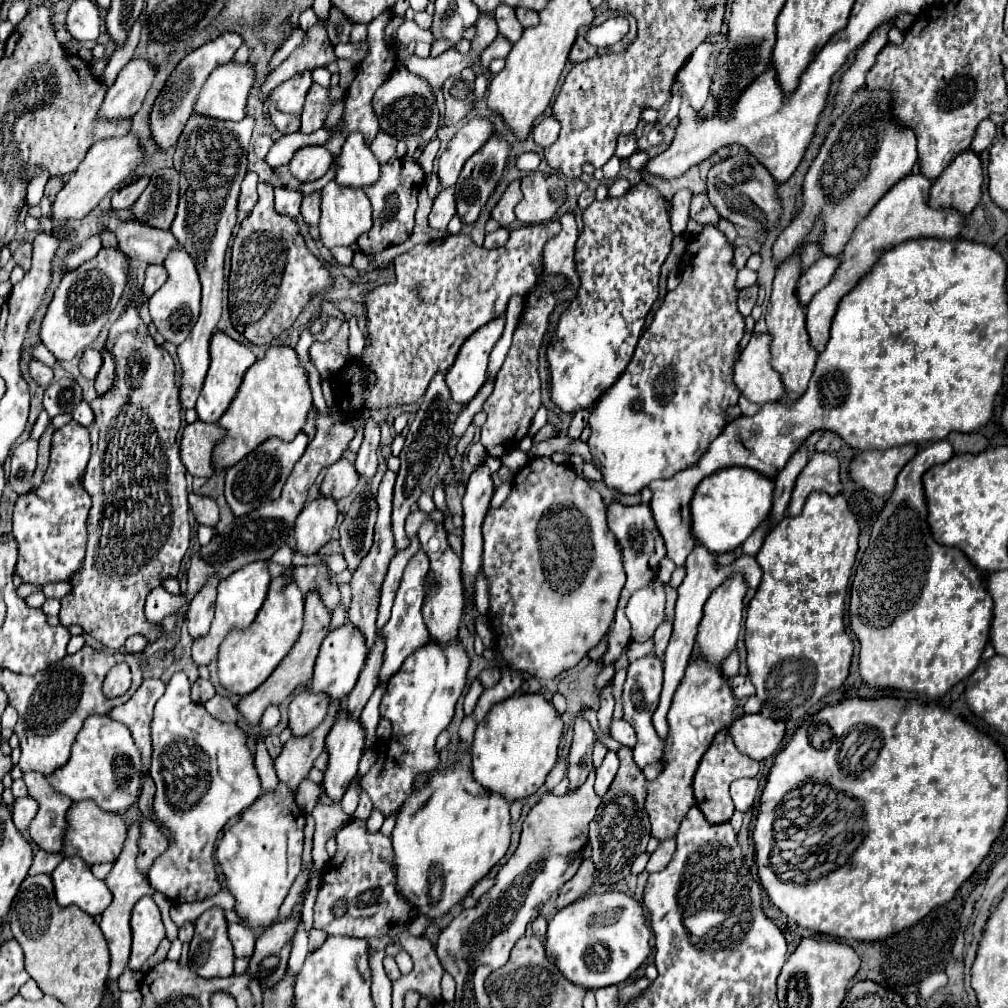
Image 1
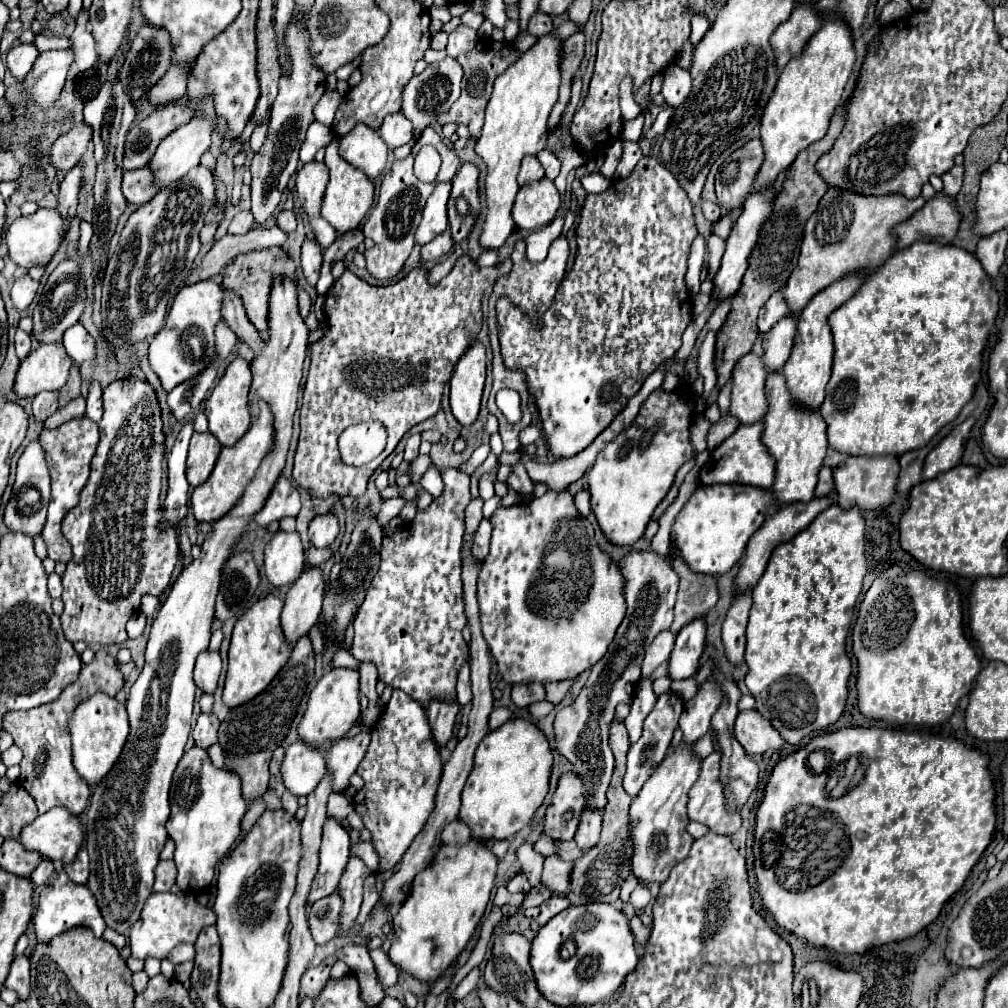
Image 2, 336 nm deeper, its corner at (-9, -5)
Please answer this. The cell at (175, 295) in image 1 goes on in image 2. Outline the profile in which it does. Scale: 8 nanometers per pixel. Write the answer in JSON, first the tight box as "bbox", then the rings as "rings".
{"bbox":[150,280,222,392],"rings":[[[214,280],[182,286],[176,294],[164,328],[150,342],[150,366],[158,374],[166,392],[170,392],[176,384],[196,376],[214,356],[214,326],[222,318],[220,300],[220,284]]]}

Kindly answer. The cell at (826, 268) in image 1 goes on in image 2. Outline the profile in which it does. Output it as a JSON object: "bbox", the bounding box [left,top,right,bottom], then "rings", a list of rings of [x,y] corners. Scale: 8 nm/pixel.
{"bbox":[764,314,798,370],"rings":[[[786,314],[780,322],[774,324],[774,328],[770,328],[764,334],[764,364],[768,370],[780,370],[782,364],[788,360],[790,350],[792,350],[792,342],[796,336],[796,324],[798,324],[798,316]]]}

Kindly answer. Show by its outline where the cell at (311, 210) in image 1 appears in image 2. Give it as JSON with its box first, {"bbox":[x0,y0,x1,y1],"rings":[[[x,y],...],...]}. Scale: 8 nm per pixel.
{"bbox":[302,240,322,284],"rings":[[[304,240],[302,244],[302,272],[308,280],[308,284],[316,284],[318,274],[322,266],[322,248],[316,244],[316,240]]]}

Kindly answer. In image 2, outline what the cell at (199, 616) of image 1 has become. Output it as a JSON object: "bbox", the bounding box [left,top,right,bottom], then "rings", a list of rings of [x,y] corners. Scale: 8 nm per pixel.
{"bbox":[194,650,222,692],"rings":[[[204,650],[196,658],[196,668],[194,668],[194,682],[202,692],[214,692],[220,676],[222,660],[218,652]]]}

